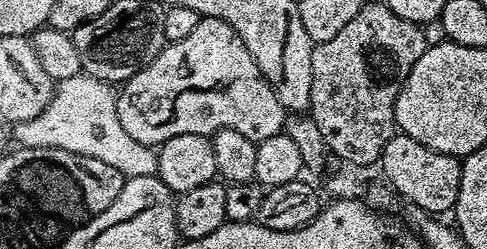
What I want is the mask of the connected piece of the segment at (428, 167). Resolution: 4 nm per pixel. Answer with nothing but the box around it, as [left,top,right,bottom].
[381,134,461,214]

